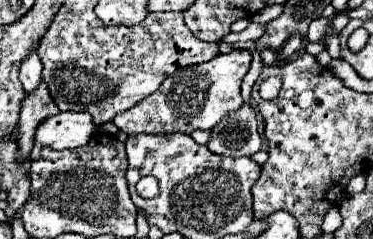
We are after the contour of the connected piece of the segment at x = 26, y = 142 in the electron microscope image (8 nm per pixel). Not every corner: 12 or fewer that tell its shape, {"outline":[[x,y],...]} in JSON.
{"outline":[[42,82],[22,104],[16,130],[18,154],[30,156],[36,128],[58,106]]}

